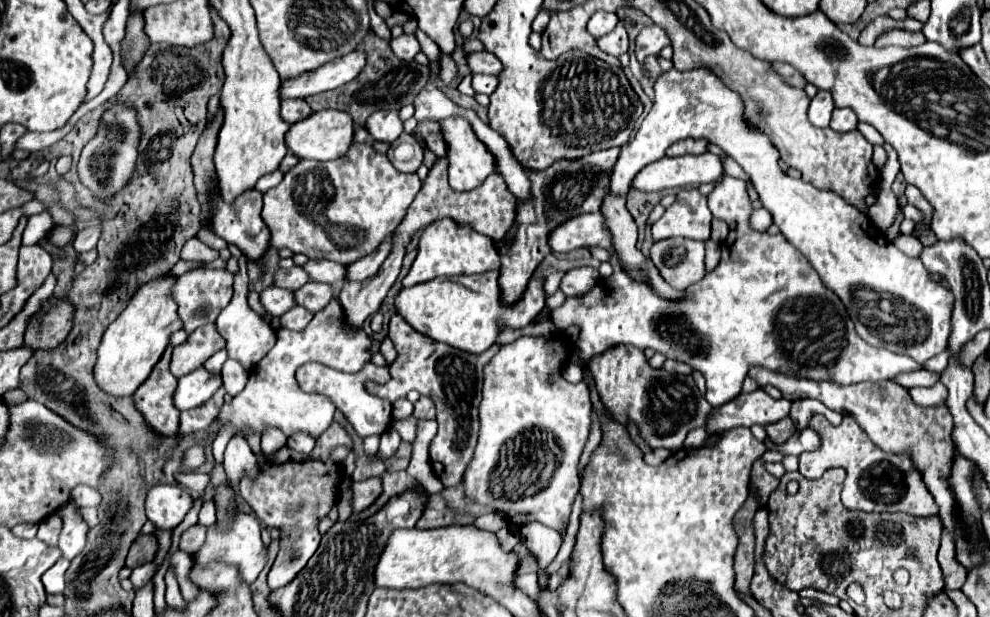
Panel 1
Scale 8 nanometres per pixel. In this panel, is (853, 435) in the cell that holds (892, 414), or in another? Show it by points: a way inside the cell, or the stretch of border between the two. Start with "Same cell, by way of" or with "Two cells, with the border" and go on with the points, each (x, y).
Two cells, with the border (843, 414), (854, 416), (861, 430), (865, 431), (865, 434), (875, 446), (889, 454), (908, 455), (912, 459), (913, 465)

